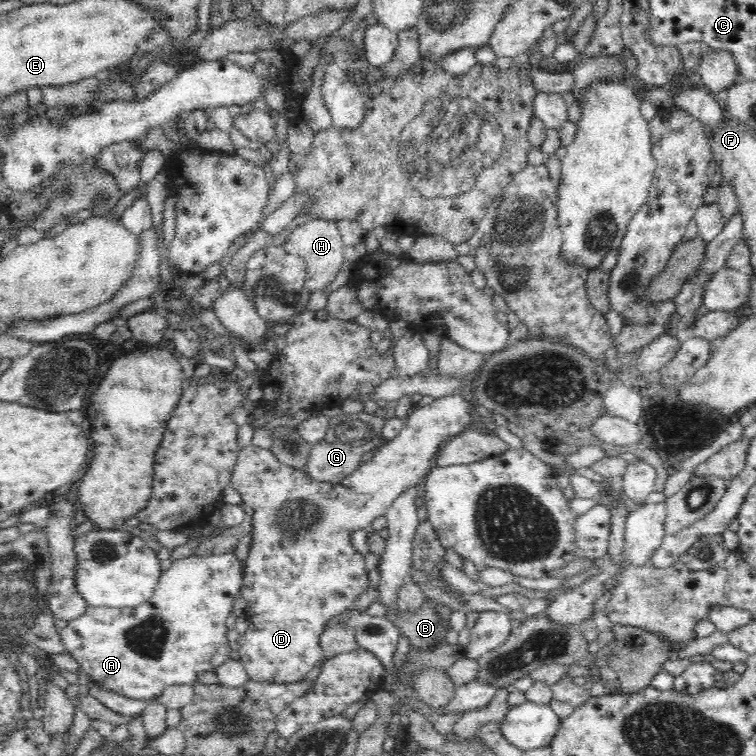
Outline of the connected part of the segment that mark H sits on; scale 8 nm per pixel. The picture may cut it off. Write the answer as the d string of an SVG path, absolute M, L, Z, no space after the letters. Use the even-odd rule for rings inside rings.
M316 218L312 221L302 223L296 227L290 236L282 244L285 251L298 255L305 262L304 290L309 293L326 288L342 268L345 261L344 251L346 246L342 241L342 234L336 225L336 221Z

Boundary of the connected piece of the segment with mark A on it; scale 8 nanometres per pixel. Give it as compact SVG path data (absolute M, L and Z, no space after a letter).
M193 553L173 560L170 568L161 572L161 577L154 594L144 602L136 606L94 606L89 605L88 610L82 616L74 620L67 621L66 626L57 630L59 643L62 644L63 652L70 654L79 663L79 666L90 678L94 680L94 684L100 684L110 691L118 692L132 698L150 698L160 696L162 690L166 686L173 684L186 684L187 682L195 681L203 672L215 671L222 666L228 659L230 659L230 647L228 646L227 627L225 624L228 614L232 609L234 599L240 594L242 568L240 568L237 557L232 554L222 554L222 556L206 555L202 553Z

